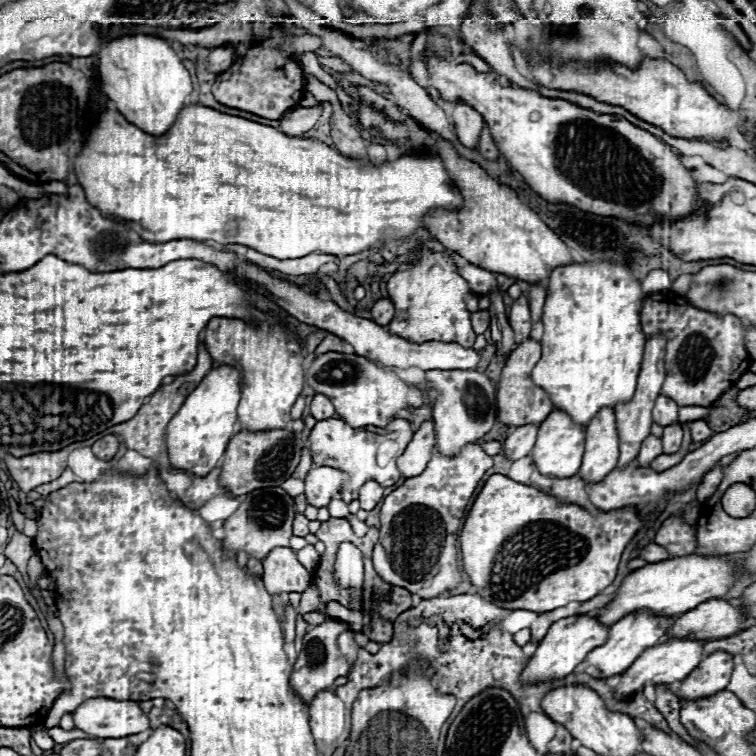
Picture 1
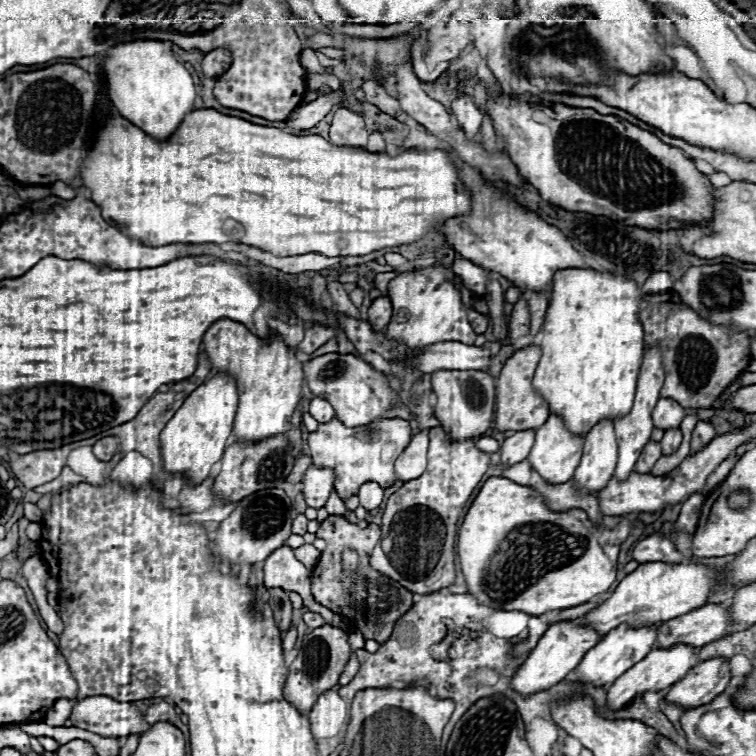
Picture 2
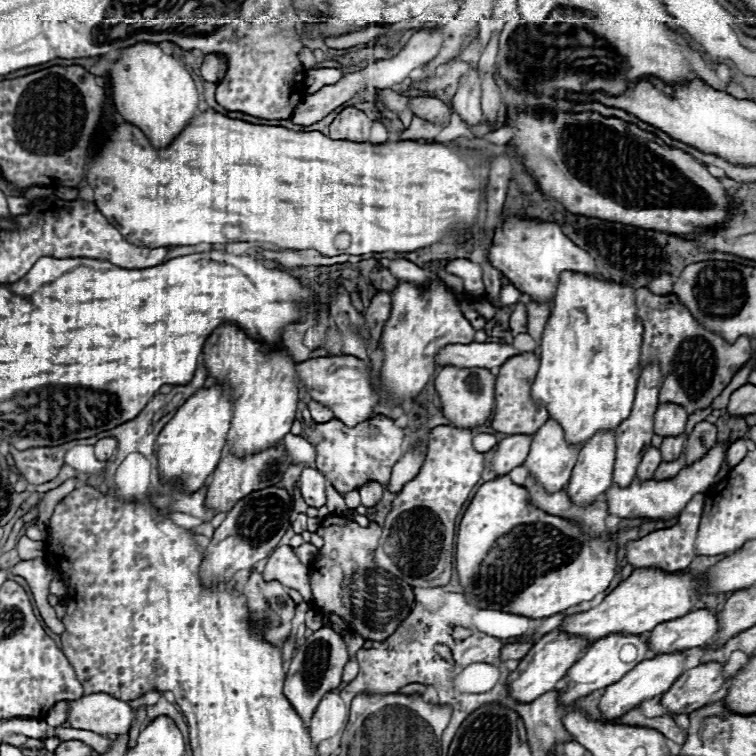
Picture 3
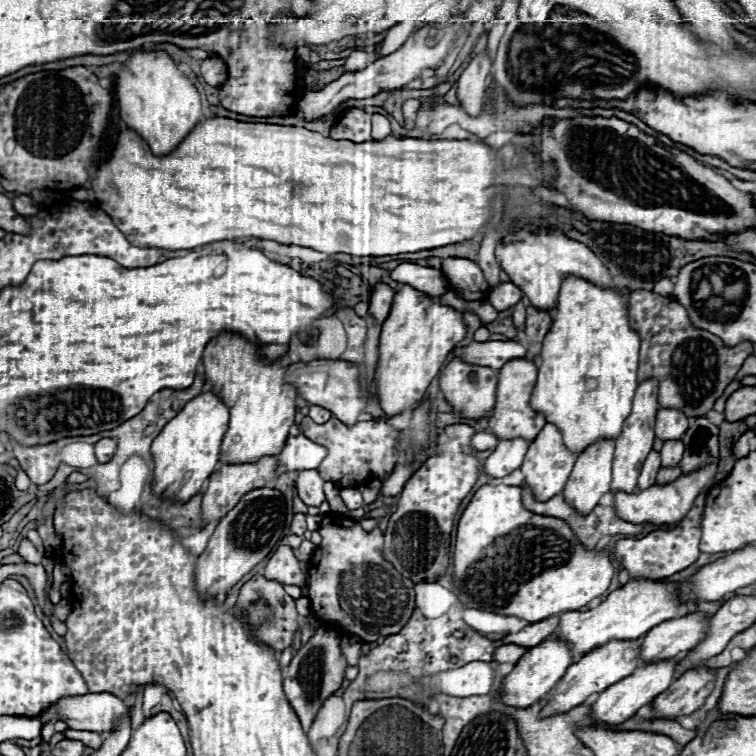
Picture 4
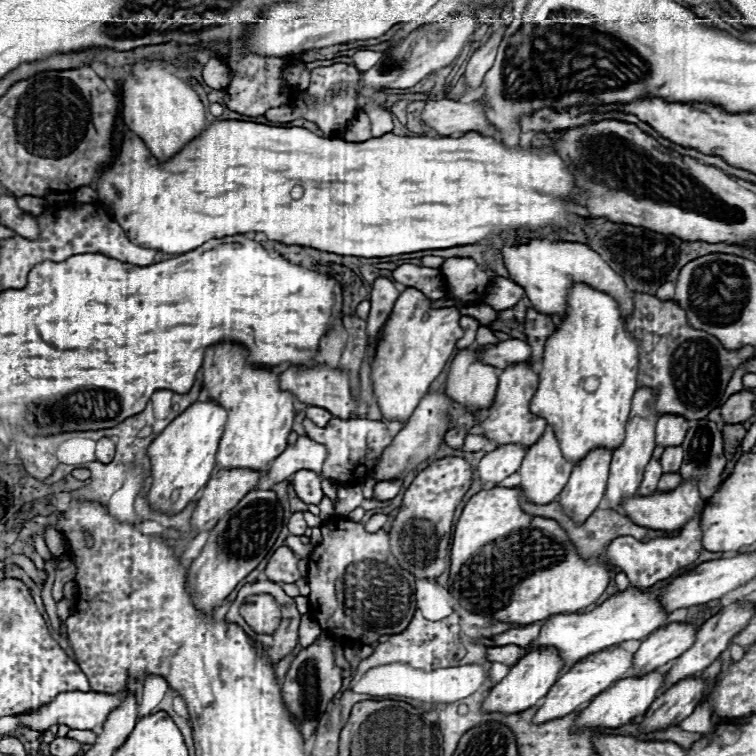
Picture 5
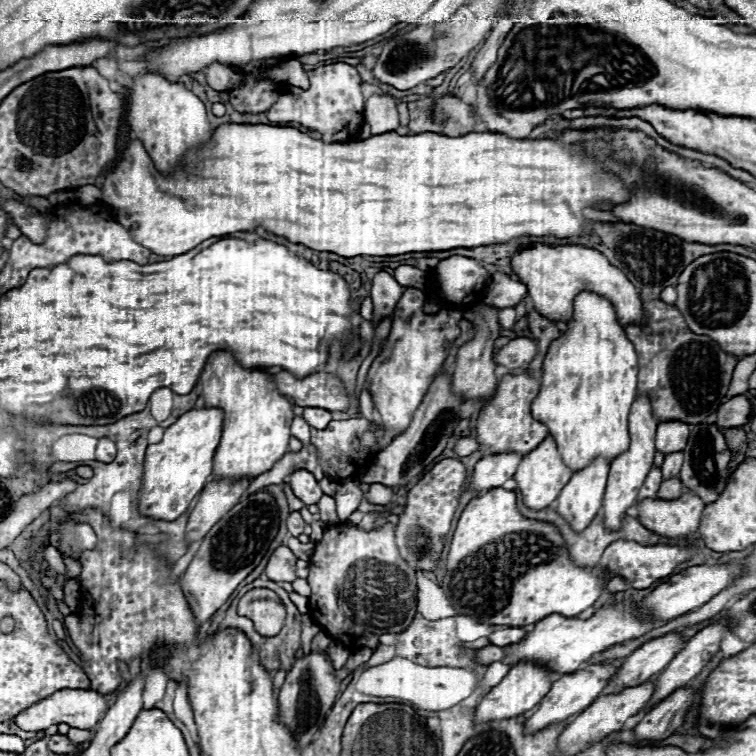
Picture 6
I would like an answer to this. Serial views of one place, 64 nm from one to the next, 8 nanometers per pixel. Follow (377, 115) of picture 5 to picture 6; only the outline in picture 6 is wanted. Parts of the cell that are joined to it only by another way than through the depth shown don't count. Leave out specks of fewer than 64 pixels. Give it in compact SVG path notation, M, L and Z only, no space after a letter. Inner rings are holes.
M372 94L366 100L364 118L372 130L372 134L394 132L400 126L396 98L392 94Z

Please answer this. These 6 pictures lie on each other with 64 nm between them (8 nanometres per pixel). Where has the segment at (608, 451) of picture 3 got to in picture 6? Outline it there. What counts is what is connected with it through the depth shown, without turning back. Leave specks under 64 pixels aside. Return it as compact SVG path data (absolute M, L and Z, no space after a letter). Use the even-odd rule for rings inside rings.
M594 460L584 472L576 472L558 496L556 512L568 522L574 532L582 532L602 506L606 488L608 462Z

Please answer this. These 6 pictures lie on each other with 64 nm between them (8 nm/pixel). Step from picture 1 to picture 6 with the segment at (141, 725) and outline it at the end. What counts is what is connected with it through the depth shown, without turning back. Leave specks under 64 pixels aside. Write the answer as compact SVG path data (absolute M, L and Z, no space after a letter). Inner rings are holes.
M60 690L60 692L54 692L52 696L44 698L44 700L38 700L36 704L28 706L24 712L20 712L16 716L16 726L22 728L22 730L28 730L28 732L38 732L38 730L46 730L50 726L56 726L56 724L68 724L72 728L82 728L82 730L90 730L94 728L104 712L108 710L108 702L94 690Z

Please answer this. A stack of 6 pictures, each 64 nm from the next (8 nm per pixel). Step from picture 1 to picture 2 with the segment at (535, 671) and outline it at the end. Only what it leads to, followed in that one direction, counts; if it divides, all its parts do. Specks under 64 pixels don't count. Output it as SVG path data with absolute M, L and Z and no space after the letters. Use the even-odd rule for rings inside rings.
M566 620L552 624L544 632L544 636L538 640L536 648L532 648L532 652L528 654L528 658L524 660L524 664L512 676L512 680L510 680L512 690L516 690L524 698L528 698L528 696L532 696L536 692L552 688L554 684L558 684L560 680L564 680L566 674L572 672L580 664L580 660L584 658L584 654L592 646L596 646L600 642L600 638L602 636L596 636L596 632L592 632L590 628L580 628L580 626L570 624Z

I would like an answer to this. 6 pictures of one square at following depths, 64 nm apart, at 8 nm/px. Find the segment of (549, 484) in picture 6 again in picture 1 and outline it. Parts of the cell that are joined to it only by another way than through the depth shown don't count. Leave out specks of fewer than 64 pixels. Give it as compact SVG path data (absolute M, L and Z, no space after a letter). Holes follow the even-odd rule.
M554 410L554 412L550 412L548 420L544 420L544 424L540 424L538 440L530 452L530 458L544 476L570 478L580 468L580 460L582 460L582 452L584 452L584 436L586 436L584 428L576 428L576 424L572 424L572 420L568 420L568 416L564 416L564 412Z

